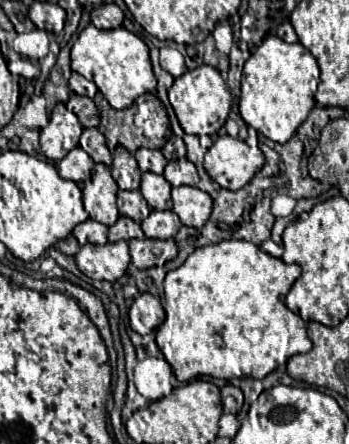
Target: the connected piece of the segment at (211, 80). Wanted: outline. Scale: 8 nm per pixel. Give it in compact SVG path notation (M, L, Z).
M210 65L196 67L174 79L174 85L168 89L168 97L182 129L192 135L216 135L218 129L226 123L232 105L232 95L226 81L222 79L220 71Z

